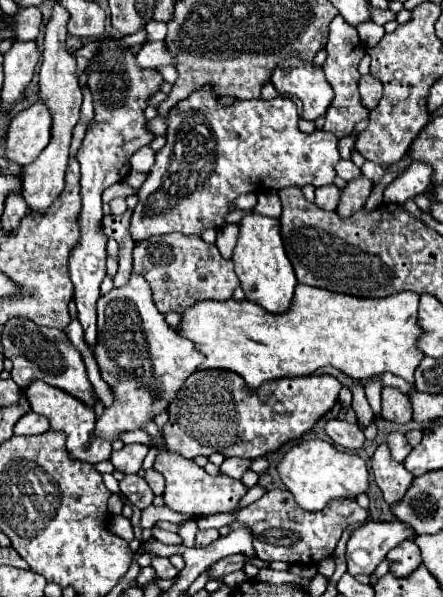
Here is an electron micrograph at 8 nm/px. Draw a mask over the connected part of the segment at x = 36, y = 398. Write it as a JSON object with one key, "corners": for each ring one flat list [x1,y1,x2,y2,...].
{"corners":[[34,381,30,383,26,389,26,399,30,403,30,409,38,415,44,415,48,421,50,421,50,429,54,431,62,431,66,433,66,447,68,451,72,453,72,459,80,459,80,461,90,461,90,463,98,463,98,461,104,461,110,457,112,453,112,445,110,443,102,443,102,455,86,455,86,443,90,443,90,433,94,431,94,423,96,423,96,413,92,407,88,407,86,403,82,403,80,399,76,399,74,395,58,389,58,387,52,387,44,381]]}

